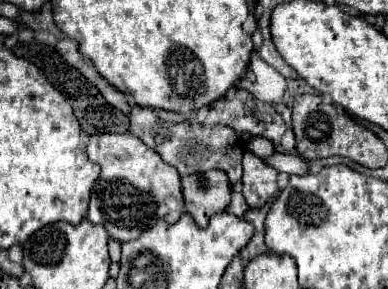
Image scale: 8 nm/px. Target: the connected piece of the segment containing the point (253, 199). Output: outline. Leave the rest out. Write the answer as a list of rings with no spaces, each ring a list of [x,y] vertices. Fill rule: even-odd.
[[[252,151],[244,153],[242,165],[244,165],[242,193],[250,207],[262,207],[270,197],[274,197],[278,193],[278,187],[276,187],[278,171],[274,171],[274,167],[266,165]]]

